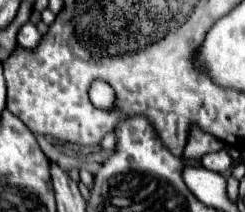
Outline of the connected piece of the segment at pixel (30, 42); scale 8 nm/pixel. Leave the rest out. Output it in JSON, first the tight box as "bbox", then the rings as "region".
{"bbox":[17,22,41,48],"region":[[[27,22],[27,24],[19,30],[19,36],[17,36],[17,40],[19,40],[19,44],[21,44],[23,48],[35,48],[35,46],[39,44],[39,38],[41,38],[41,34],[37,32],[37,28],[35,28],[31,22]]]}

